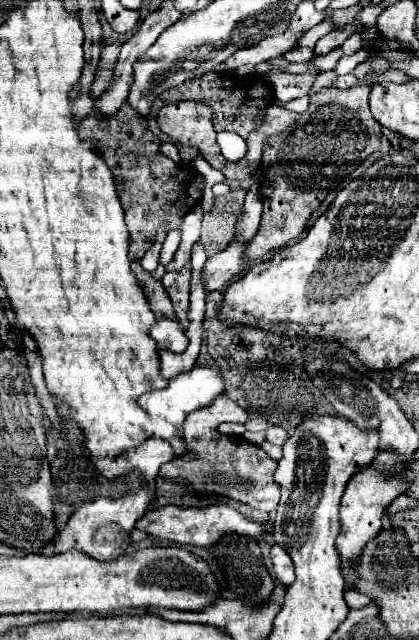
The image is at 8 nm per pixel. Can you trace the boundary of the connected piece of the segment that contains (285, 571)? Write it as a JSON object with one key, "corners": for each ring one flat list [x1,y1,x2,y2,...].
{"corners":[[273,544,273,548,271,548,271,562,273,562,273,572,275,572,277,582,287,588,295,580,291,558,287,556,287,552,281,546]]}

